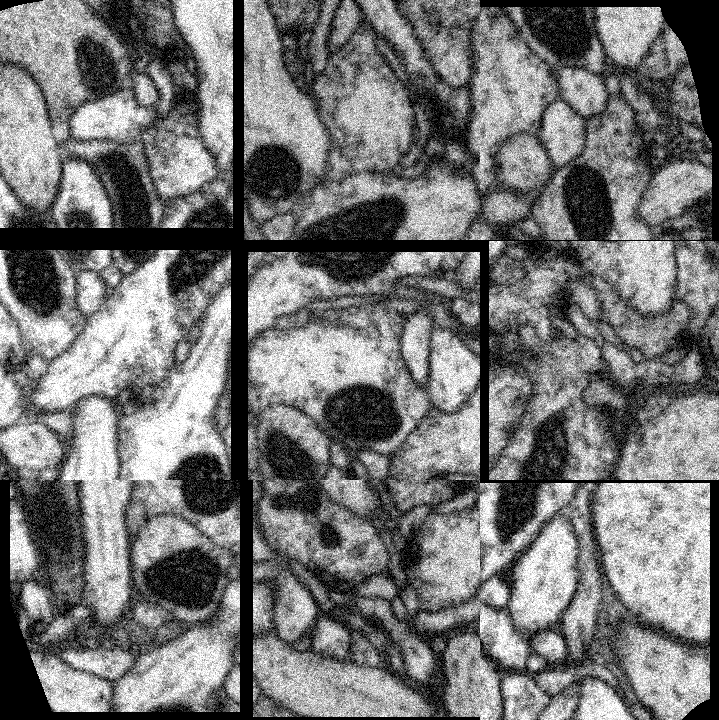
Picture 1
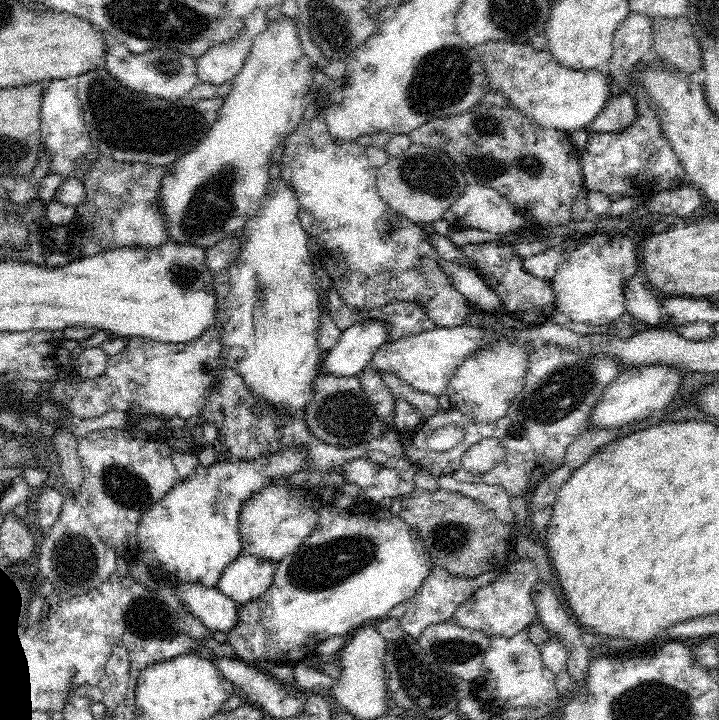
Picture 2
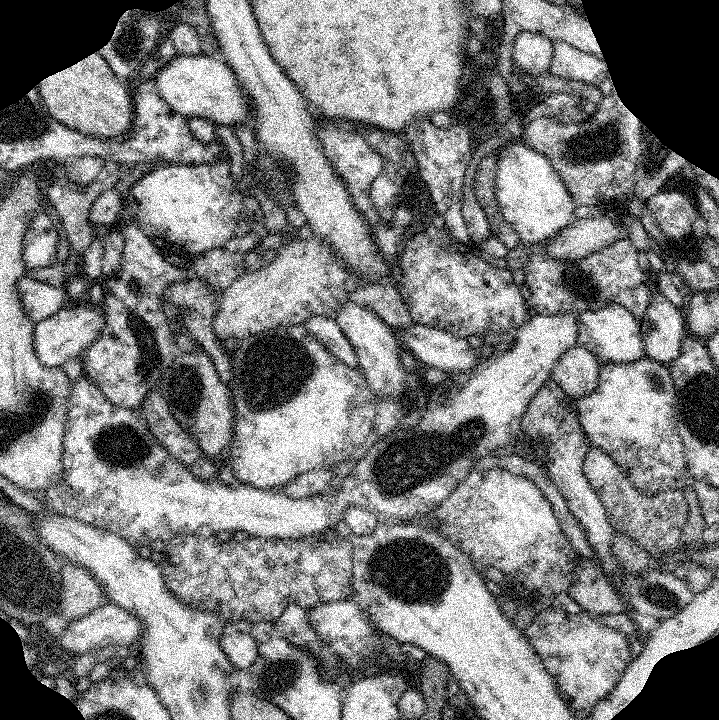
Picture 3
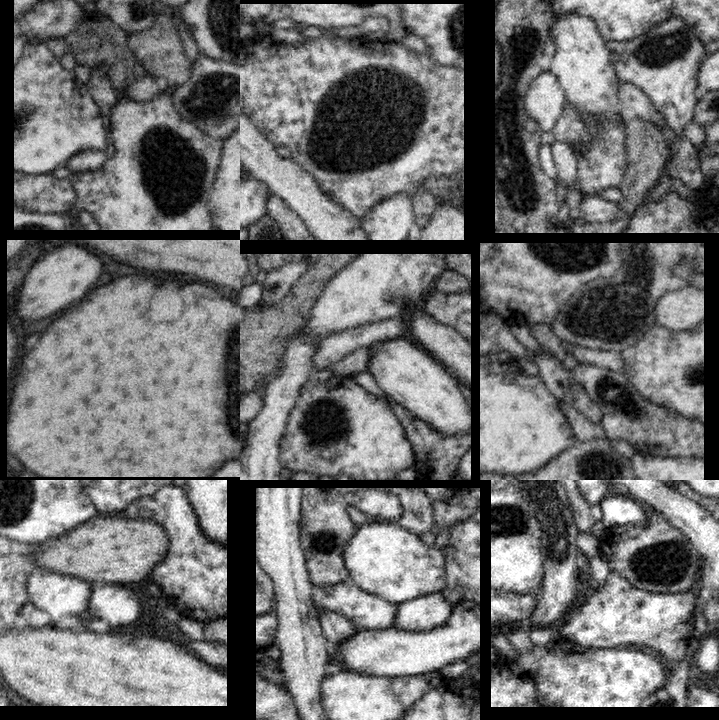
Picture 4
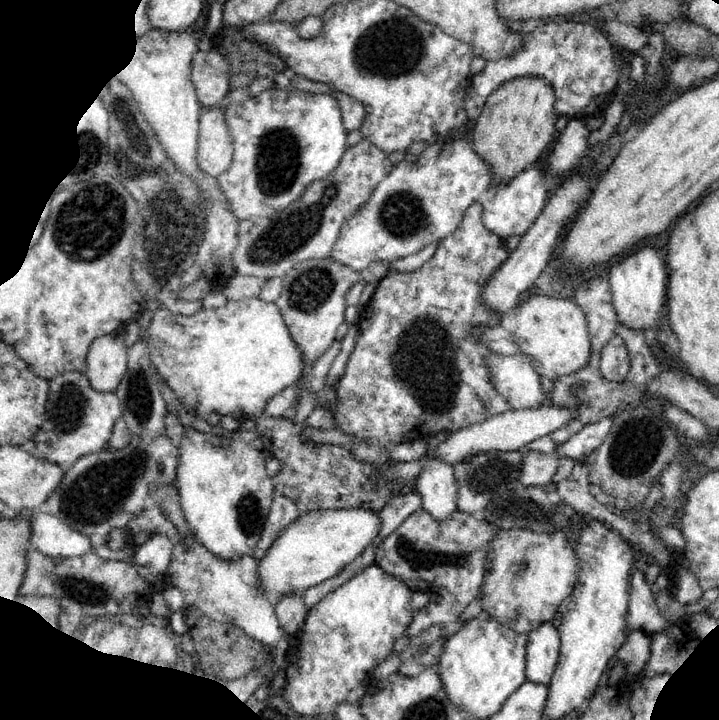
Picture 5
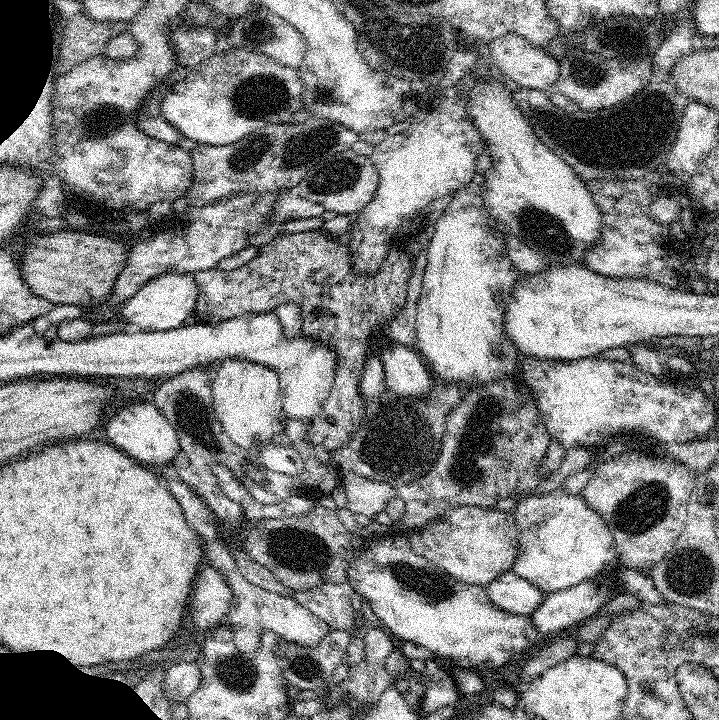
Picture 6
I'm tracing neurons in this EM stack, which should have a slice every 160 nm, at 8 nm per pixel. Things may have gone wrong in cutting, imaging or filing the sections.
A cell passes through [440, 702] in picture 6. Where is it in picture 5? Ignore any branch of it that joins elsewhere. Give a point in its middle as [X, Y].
[644, 613]

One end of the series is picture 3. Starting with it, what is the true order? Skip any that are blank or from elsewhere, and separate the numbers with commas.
3, 1, 2, 6, 5, 4

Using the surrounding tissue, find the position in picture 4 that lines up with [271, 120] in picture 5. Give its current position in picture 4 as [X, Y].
[51, 90]

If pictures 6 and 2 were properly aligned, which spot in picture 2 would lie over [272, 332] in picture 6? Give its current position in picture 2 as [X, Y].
[472, 337]

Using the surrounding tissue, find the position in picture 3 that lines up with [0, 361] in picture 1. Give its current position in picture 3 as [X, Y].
[124, 682]

